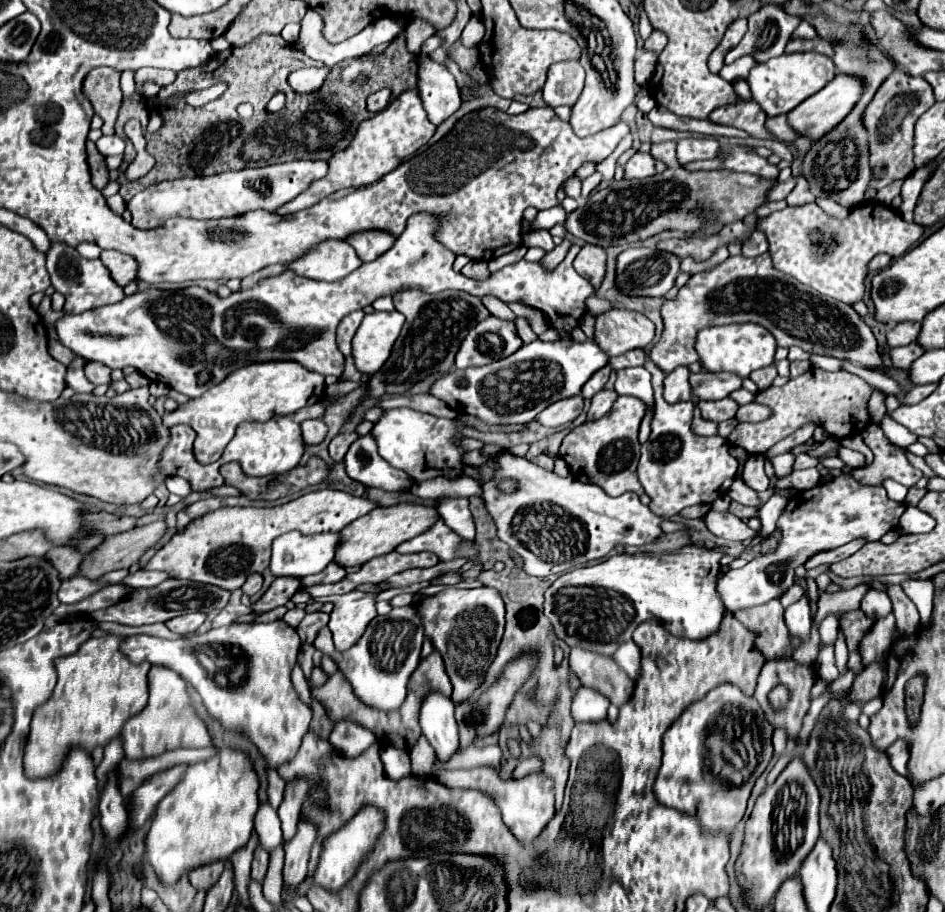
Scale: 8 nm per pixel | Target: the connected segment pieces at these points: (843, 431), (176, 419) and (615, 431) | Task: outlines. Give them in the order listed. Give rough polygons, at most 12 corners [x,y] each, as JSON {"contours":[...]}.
{"contours":[[[810,368],[758,392],[772,408],[738,424],[734,444],[764,454],[804,424],[860,432],[876,388]],[[294,360],[234,370],[164,414],[188,424],[196,458],[218,460],[236,428],[324,398],[324,376]],[[620,396],[610,414],[560,446],[572,476],[608,496],[638,494],[646,404]]]}

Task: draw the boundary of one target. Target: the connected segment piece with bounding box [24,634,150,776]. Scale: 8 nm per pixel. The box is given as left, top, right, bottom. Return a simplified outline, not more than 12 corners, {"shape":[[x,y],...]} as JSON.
{"shape":[[122,636],[56,660],[34,710],[28,776],[70,746],[106,746],[148,702],[150,664]]}

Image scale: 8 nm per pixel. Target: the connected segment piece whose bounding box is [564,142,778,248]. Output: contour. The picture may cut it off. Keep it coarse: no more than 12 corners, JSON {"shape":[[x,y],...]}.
{"shape":[[676,142],[652,144],[664,174],[614,180],[568,214],[566,230],[602,248],[664,230],[726,226],[778,182],[688,172]]}

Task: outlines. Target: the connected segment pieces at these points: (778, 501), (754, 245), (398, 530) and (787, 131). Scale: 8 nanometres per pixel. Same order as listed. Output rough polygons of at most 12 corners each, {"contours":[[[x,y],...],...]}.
{"contours":[[[774,490],[772,498],[758,510],[762,528],[746,550],[774,532],[786,498]],[[754,230],[742,244],[744,256],[768,252],[768,240],[762,230]],[[434,506],[374,508],[342,530],[344,568],[392,552],[440,518]],[[786,116],[768,118],[766,128],[780,140],[796,140],[798,132]]]}

